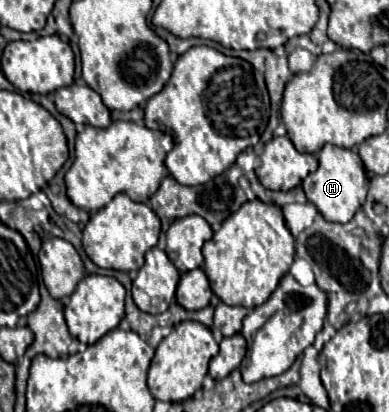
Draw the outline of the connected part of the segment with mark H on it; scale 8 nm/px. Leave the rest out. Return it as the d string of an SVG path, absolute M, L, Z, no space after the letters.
M326 144L318 152L318 170L308 174L302 182L302 188L306 192L306 198L316 206L316 210L328 220L328 222L348 222L356 210L364 204L366 192L368 192L368 178L362 166L360 156L354 150L338 148L334 144Z

